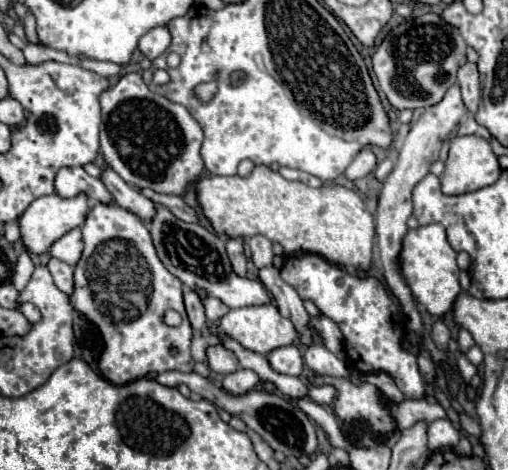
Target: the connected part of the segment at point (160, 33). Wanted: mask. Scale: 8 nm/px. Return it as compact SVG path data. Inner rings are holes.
M154 27L152 31L148 31L142 39L140 39L140 45L138 49L148 57L148 59L156 59L158 55L162 55L168 45L170 45L170 31L168 27Z

